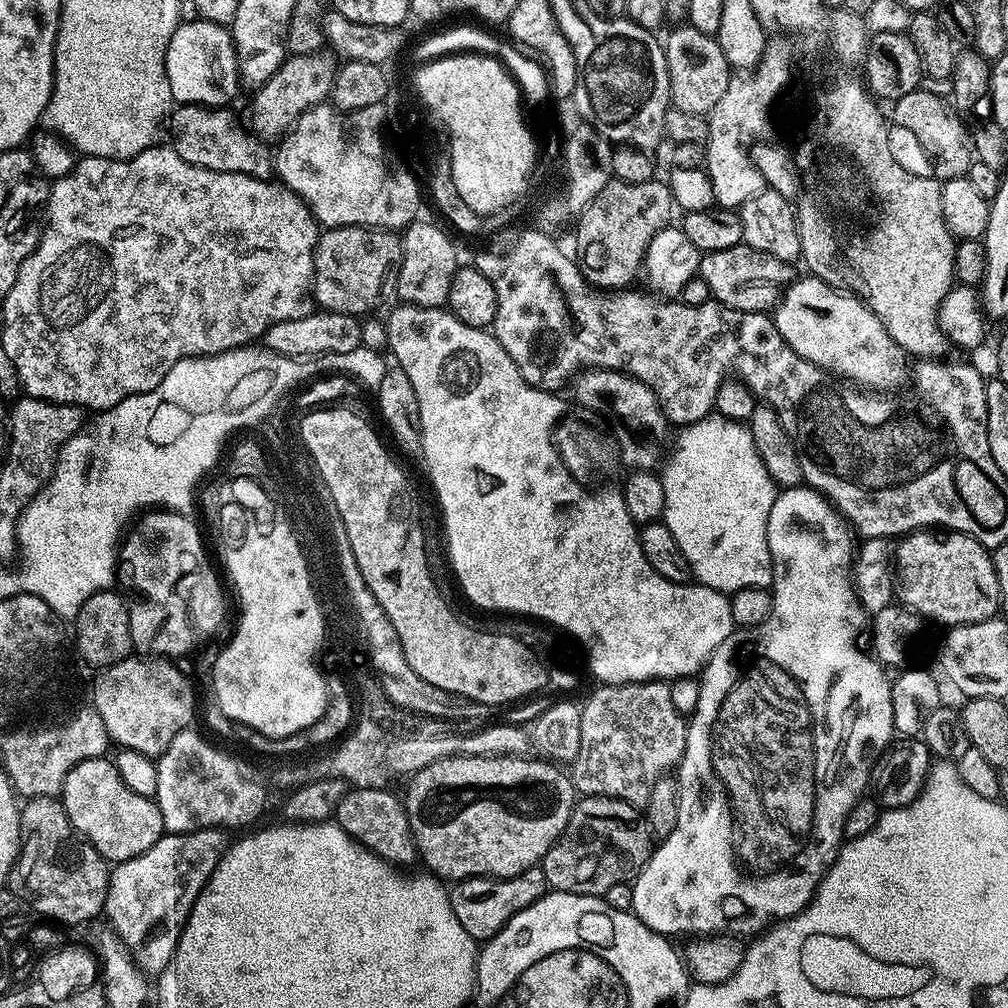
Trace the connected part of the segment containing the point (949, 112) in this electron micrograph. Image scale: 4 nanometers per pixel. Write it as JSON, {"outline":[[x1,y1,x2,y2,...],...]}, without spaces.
{"outline":[[923,86,915,88,910,94,902,94,902,98,898,98,891,105,892,116,891,119,901,124,914,139,920,143,920,148,926,155,932,159,931,175,935,179,943,182,945,180,953,180,959,176,964,176,974,159,973,151,973,133,969,130,961,116,955,112,951,103,945,97,938,94,930,94]]}

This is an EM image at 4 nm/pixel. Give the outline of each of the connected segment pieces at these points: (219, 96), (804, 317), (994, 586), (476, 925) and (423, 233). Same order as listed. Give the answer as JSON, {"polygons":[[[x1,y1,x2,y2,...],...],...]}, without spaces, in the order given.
{"polygons":[[[187,20,176,25,164,59,173,101,176,104,201,104,207,108,231,105,231,100,242,89,240,62,231,31,225,25,209,20]],[[801,275,785,288,784,295,774,309,774,319,778,334,782,334,784,341,802,359,814,362,820,368,827,368,829,372,857,386,883,388,882,386,898,383,903,372,905,375,904,349,896,345,890,334,886,334,886,326,882,326,880,319,870,311,867,304,859,296,847,290,833,288,831,284,814,275]],[[917,530,909,532,899,541,900,544,894,548,894,596,899,603,909,612,915,612,917,616,925,621,937,620,943,626,955,626,957,624,973,624,983,620,991,620,1000,612,1000,591,998,590,998,574,992,565,992,558,989,549,979,544,973,536,968,536,964,532,954,532,951,530]],[[537,866,526,870,517,876,497,880,494,876,472,876,468,880,455,881,448,888,450,906,454,906,454,915,466,934,470,934,477,942,487,942,492,936,497,936,522,910,526,910,534,902,538,902,549,891,546,874,543,867]],[[424,218,417,219,402,232,402,258,400,273,394,281,394,292,403,303,416,304,419,308,438,308,447,305,450,282,458,267,456,244,436,224,427,224]]]}

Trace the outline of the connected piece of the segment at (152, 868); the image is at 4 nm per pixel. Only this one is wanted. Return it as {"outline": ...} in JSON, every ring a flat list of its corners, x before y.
{"outline":[[222,828,165,834,138,858,119,861,111,869,103,915,145,973,163,972,175,954,198,894,228,853,228,836]]}

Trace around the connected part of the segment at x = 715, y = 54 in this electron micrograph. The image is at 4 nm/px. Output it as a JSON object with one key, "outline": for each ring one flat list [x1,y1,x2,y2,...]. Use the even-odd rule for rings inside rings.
{"outline":[[691,26,683,27,674,29,662,40,670,74,671,107,707,116,714,106,718,106,722,94,726,94,734,78,734,70,726,62,726,54,722,54,722,46,718,46,715,36,702,34,702,30]]}

